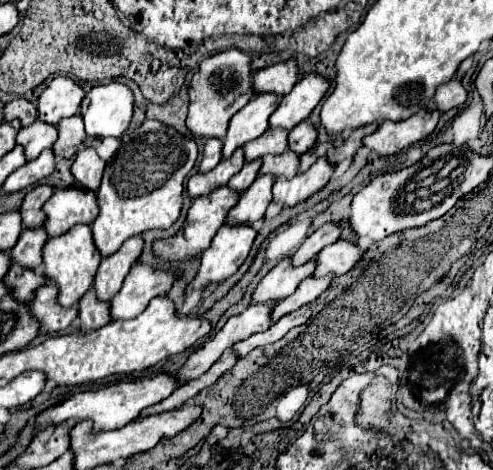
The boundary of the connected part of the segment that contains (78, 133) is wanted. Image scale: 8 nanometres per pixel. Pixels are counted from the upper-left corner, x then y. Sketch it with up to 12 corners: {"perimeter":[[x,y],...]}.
{"perimeter":[[67,117],[57,125],[53,153],[73,157],[85,139],[83,119]]}

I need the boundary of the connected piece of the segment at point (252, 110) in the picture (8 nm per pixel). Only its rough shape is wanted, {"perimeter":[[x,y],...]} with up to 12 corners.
{"perimeter":[[277,93],[255,95],[229,123],[223,159],[261,137]]}

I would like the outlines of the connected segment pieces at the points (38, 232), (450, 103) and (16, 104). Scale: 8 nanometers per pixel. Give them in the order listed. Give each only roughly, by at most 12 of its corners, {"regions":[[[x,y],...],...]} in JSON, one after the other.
{"regions":[[[45,227],[23,229],[11,249],[15,263],[37,269],[43,263]],[[459,79],[437,87],[431,107],[441,113],[467,101]],[[15,99],[3,107],[3,121],[31,125],[35,105]]]}

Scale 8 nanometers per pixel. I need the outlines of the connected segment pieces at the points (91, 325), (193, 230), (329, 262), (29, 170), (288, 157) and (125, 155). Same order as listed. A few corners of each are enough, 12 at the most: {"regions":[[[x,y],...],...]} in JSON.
{"regions":[[[95,289],[79,301],[81,331],[111,321],[111,303],[99,301]],[[229,187],[193,199],[181,231],[153,243],[183,261],[211,245],[241,195]],[[347,239],[317,255],[315,275],[349,273],[365,251]],[[51,149],[13,171],[5,193],[21,191],[55,169]],[[293,151],[263,157],[261,173],[295,177],[299,155]],[[161,121],[121,137],[97,191],[103,257],[169,229],[197,143]]]}

